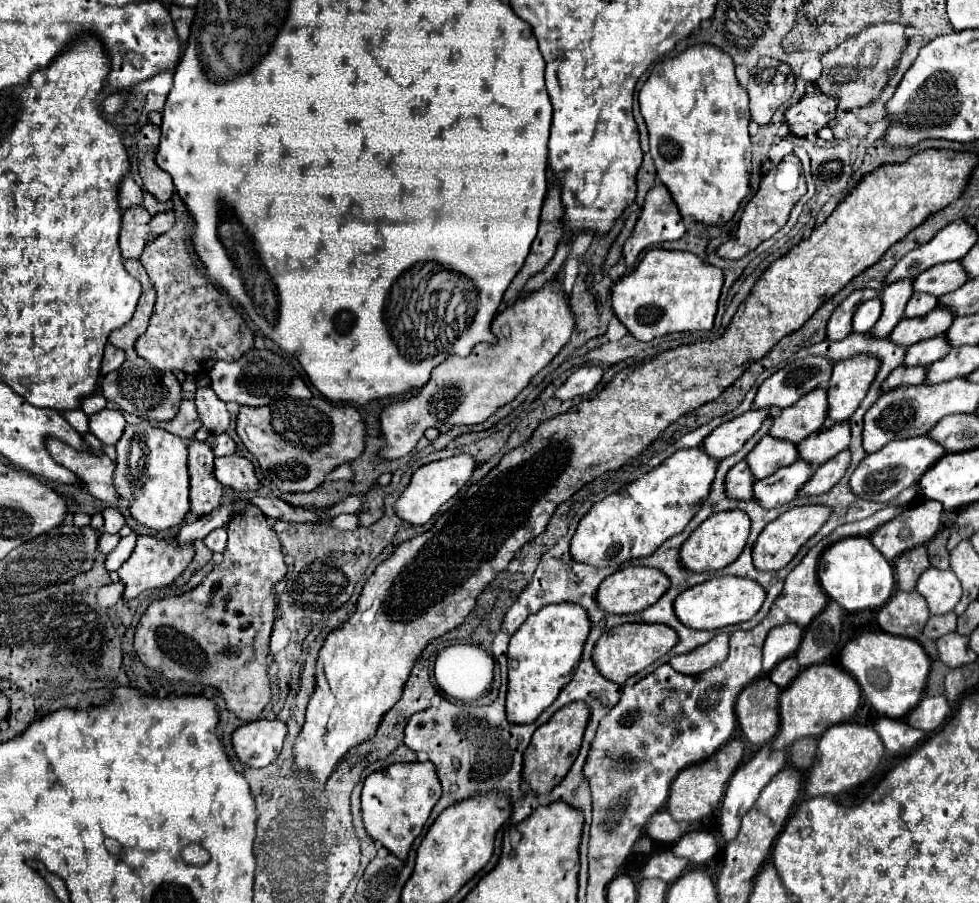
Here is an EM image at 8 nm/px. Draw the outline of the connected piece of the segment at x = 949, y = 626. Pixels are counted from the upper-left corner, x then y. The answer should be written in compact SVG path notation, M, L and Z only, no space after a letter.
M949 612L945 616L931 616L929 622L925 624L923 634L931 640L937 640L949 632L955 632L955 628L957 628L957 616L953 612Z

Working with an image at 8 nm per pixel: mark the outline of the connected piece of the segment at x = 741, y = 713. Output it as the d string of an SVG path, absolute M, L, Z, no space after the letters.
M765 676L751 682L737 698L735 714L739 728L755 746L767 746L779 730L779 692Z

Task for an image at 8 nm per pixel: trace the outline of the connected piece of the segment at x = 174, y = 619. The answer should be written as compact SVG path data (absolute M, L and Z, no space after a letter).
M249 506L241 516L235 516L227 524L229 540L223 552L223 560L203 578L203 582L181 596L163 598L151 602L135 628L135 652L141 662L169 680L187 680L215 686L223 692L227 710L241 720L257 720L263 708L271 702L271 678L269 678L269 636L275 620L275 586L285 578L287 566L283 562L281 544L273 528L269 528L265 514Z

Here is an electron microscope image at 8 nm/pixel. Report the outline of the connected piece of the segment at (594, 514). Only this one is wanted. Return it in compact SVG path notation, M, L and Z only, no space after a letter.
M701 448L679 450L661 466L631 482L623 492L615 492L597 502L581 520L571 538L571 554L575 562L617 568L623 562L653 554L667 538L683 532L709 494L717 460L709 458Z

